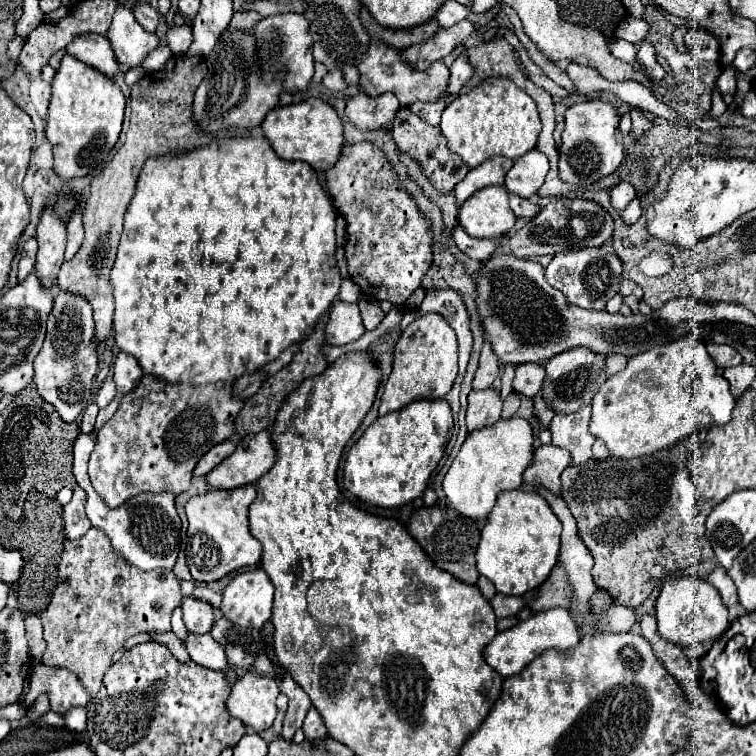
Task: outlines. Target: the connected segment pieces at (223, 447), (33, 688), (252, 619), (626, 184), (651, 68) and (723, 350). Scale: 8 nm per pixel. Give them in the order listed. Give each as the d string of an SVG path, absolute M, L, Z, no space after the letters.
M225 440L225 442L221 442L221 444L217 444L217 446L213 446L199 462L197 462L197 466L195 466L195 470L193 470L193 476L197 476L197 478L201 478L201 476L207 476L215 466L219 466L227 456L231 456L235 452L235 442L233 440Z
M37 662L27 676L21 704L29 708L41 692L49 694L51 710L57 714L65 714L69 708L85 706L89 702L87 692L83 690L83 686L79 686L79 678L75 678L75 674L69 674L69 670L51 672L47 666Z
M263 568L237 574L225 588L221 614L241 628L261 628L271 618L273 584Z
M621 180L617 186L611 188L613 206L615 206L615 210L619 210L619 212L621 212L635 196L637 196L637 192L635 192L635 188L633 188L633 184L631 184L629 180Z
M641 40L637 42L637 58L641 62L641 66L647 70L649 76L653 78L665 78L666 72L657 64L655 60L655 46L649 40Z
M713 342L707 344L707 352L713 358L713 362L719 368L729 368L729 366L739 366L743 358L739 358L739 352L731 350L731 346L715 346Z

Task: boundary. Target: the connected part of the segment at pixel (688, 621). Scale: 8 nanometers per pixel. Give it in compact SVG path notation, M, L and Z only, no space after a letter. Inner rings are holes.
M675 576L663 582L661 594L657 598L655 606L659 634L663 640L681 646L683 650L695 646L695 644L715 644L721 640L721 636L729 628L727 620L727 608L719 600L719 592L707 584L703 578L685 578Z

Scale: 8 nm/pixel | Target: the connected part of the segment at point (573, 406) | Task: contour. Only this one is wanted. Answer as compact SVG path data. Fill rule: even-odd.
M577 346L563 354L555 354L545 364L545 380L541 396L555 414L573 414L583 406L589 406L603 382L609 378L605 372L605 354L597 354L585 346Z

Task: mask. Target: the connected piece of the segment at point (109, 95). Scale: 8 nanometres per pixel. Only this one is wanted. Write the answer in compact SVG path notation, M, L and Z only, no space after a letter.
M71 54L63 56L51 86L49 122L45 132L53 146L53 170L63 182L83 178L101 168L101 164L105 162L105 158L109 158L109 152L117 144L123 124L123 110L125 96L121 88L111 82L111 78L103 78L99 70L83 66L77 58L71 58Z

